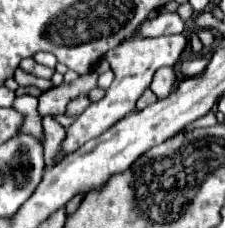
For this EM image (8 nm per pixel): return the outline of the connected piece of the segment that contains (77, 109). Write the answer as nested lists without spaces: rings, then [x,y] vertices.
[[[82,93],[80,97],[76,97],[76,99],[72,99],[70,103],[68,103],[68,107],[66,107],[66,115],[72,115],[72,117],[78,117],[86,107],[90,105],[90,101],[88,101],[88,95],[86,93]]]

